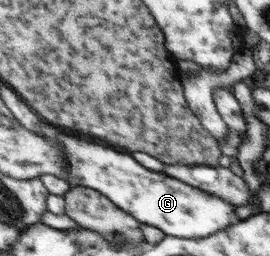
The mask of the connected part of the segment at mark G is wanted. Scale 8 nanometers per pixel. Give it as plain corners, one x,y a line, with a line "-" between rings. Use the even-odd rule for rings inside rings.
43,119
34,132
54,139
62,147
68,161
71,187
83,186
99,191
117,207
130,212
142,224
158,227
166,232
167,236
185,239
209,238
210,235
229,229
233,223
239,221
233,213
236,206
229,200
183,183
182,180
172,178
163,171
154,172
141,167
131,155
87,143
79,139
79,136
65,135
61,133
61,129
47,125

